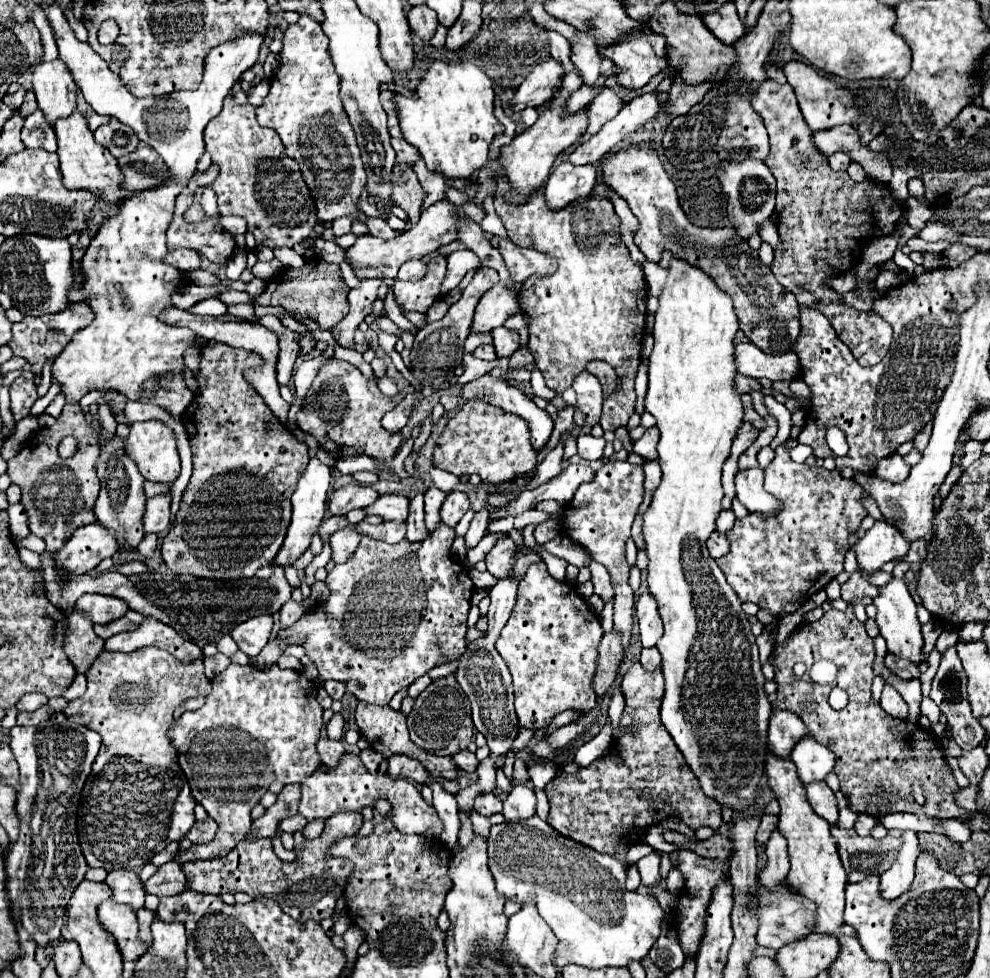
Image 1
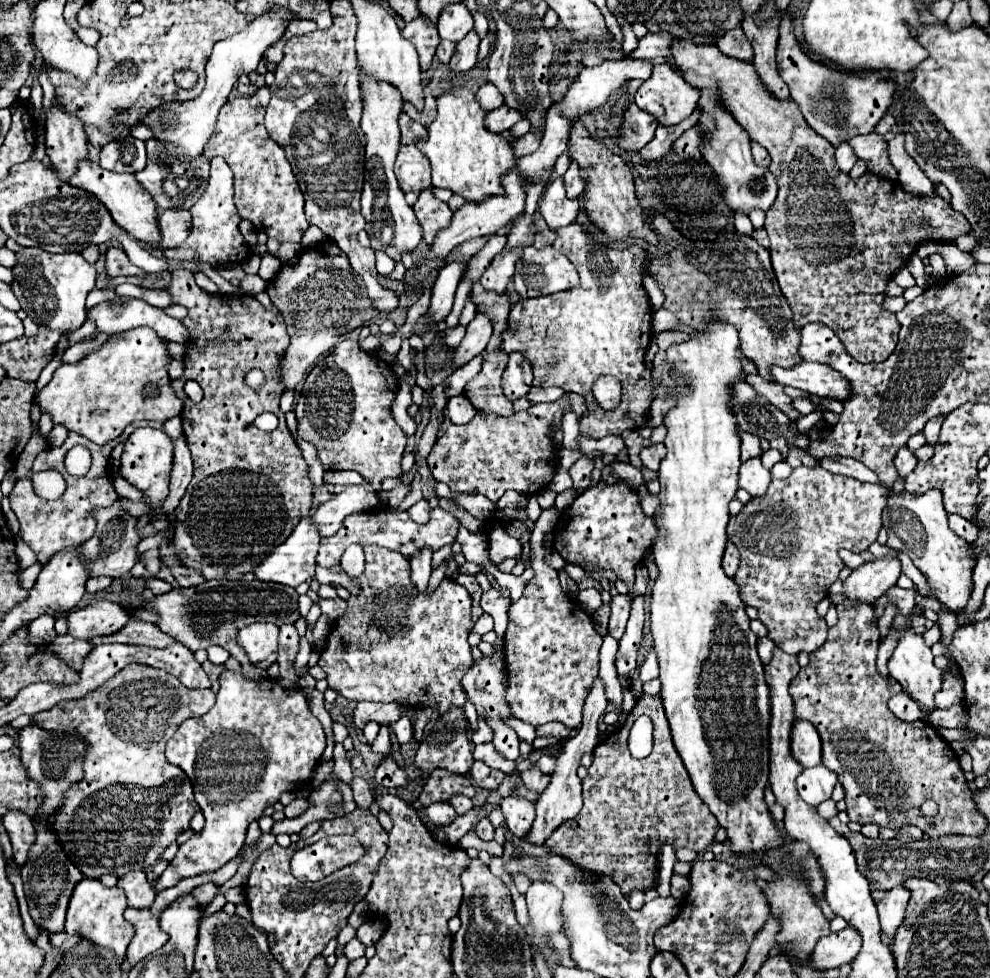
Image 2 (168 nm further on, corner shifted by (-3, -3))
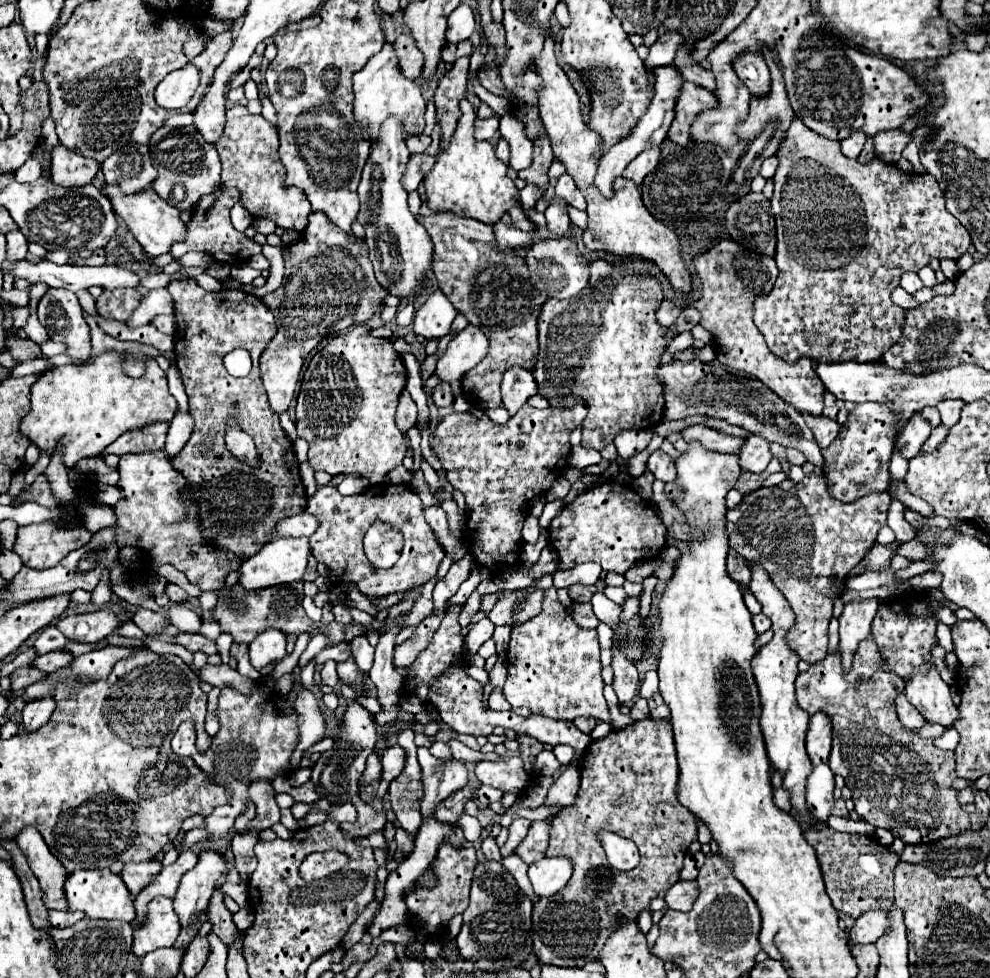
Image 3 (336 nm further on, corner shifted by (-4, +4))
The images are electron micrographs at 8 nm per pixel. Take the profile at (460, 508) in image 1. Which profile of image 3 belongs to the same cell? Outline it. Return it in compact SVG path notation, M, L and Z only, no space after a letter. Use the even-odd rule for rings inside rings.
M324 485L312 497L308 497L310 513L320 517L318 531L310 537L312 555L318 563L324 563L332 569L330 581L336 583L342 591L354 583L364 595L390 595L398 591L406 591L414 585L422 585L432 579L438 571L440 561L446 557L444 547L436 541L434 531L424 521L424 505L420 503L418 495L408 485L372 485L364 493L344 497L338 493L336 487ZM374 521L392 523L404 535L404 549L398 563L388 571L376 571L362 551L362 537Z

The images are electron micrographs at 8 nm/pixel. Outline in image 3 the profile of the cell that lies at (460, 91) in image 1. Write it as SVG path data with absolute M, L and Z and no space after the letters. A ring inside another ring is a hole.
M462 99L456 131L450 137L448 145L438 151L434 167L424 177L428 203L434 211L448 209L456 215L472 217L482 223L496 223L504 213L512 213L512 221L516 221L520 229L528 229L532 223L524 217L520 205L516 205L518 187L508 177L508 165L496 157L494 145L490 141L478 141L474 137L474 121L476 111L472 103L468 99Z

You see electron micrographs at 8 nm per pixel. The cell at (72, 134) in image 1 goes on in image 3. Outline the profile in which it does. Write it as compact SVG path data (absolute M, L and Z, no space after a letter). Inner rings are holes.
M104 183L104 193L108 195L110 203L112 203L112 209L118 217L124 219L124 223L128 225L130 233L136 237L136 241L142 245L142 249L152 255L152 257L158 257L158 255L164 255L164 253L170 253L170 247L174 241L182 241L184 235L186 235L186 225L182 223L180 219L180 211L172 205L168 205L154 189L144 189L144 191L138 191L138 193L130 193L126 195L120 185L116 183Z

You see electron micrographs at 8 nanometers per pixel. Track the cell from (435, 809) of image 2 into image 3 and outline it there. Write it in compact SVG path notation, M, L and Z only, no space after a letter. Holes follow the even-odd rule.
M466 813L460 815L460 827L462 827L464 837L468 841L476 841L480 837L480 833L482 833L482 825L478 823L478 819L474 819L474 817L466 815Z

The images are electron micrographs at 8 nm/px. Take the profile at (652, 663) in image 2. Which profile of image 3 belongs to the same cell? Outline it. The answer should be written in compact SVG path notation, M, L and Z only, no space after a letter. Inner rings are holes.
M652 669L652 671L648 671L646 673L646 677L642 679L642 685L640 685L640 695L642 697L650 697L652 693L656 693L658 691L658 675L656 675L656 671Z

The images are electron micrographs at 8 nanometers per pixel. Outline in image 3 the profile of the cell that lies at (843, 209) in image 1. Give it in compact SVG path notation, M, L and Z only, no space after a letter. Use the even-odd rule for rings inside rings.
M798 117L792 119L780 149L778 149L778 169L774 175L774 197L770 199L770 211L774 215L776 221L776 265L780 269L776 285L772 289L772 293L768 293L766 297L760 295L754 303L756 311L754 311L754 323L760 329L760 333L766 337L766 343L770 347L772 353L776 353L778 357L786 359L786 361L796 361L800 355L812 357L814 361L860 361L860 363L870 363L870 361L878 361L902 335L902 325L904 325L904 313L906 309L898 307L892 303L890 293L892 289L900 283L900 275L904 271L920 271L924 265L928 265L928 261L932 257L936 259L958 259L962 253L968 251L970 247L970 233L968 229L946 209L944 205L944 195L942 189L938 187L938 181L930 175L930 173L904 173L900 171L896 165L888 165L880 159L872 159L868 163L858 163L856 159L846 159L840 153L840 143L820 137L818 133L810 131Z

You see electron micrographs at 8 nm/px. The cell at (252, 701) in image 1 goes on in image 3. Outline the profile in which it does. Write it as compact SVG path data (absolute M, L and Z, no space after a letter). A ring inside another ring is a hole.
M224 687L220 691L216 719L220 723L220 731L216 733L216 737L212 737L208 751L196 749L194 723L188 723L188 721L184 725L180 725L178 733L172 737L172 751L176 755L194 759L194 763L208 775L210 783L226 789L226 795L230 797L230 801L226 805L216 807L208 817L204 817L204 829L208 831L206 841L194 849L182 851L180 857L170 867L164 867L158 873L158 877L154 877L152 883L146 889L142 889L142 893L134 901L134 907L136 907L134 923L140 923L144 919L144 909L152 897L158 897L158 895L174 897L180 877L186 871L196 867L198 857L204 849L212 849L220 855L226 855L226 851L230 847L230 839L228 839L230 831L234 829L236 817L246 813L246 809L248 809L248 801L250 801L248 789L254 781L260 781L260 779L274 781L276 775L286 775L292 771L290 757L298 745L298 713L294 709L290 713L278 711L274 695L264 695L264 691L260 691L260 687L254 687L248 695L240 693L234 687Z

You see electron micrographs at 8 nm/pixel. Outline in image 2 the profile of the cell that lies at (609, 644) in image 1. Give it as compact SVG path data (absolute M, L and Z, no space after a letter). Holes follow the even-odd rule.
M597 678L595 680L595 686L591 688L587 700L585 700L585 708L583 708L583 724L581 724L581 730L575 734L575 738L569 738L565 744L563 744L563 754L557 758L557 768L555 772L551 774L551 784L547 786L547 790L539 796L539 800L535 802L535 810L537 810L537 818L527 834L527 840L531 844L543 844L551 832L555 832L555 828L559 828L563 822L575 818L581 810L581 780L577 776L577 768L579 768L579 760L585 752L593 752L593 748L597 746L597 734L599 734L599 728L597 728L597 720L605 714L607 710L607 698L605 698L605 692L603 692L603 684L601 680Z

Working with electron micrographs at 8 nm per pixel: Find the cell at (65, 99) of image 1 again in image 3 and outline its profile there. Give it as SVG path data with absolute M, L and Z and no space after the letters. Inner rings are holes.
M62 143L52 147L52 169L50 179L62 187L74 187L92 183L100 163L96 159L86 159L76 149L68 149Z

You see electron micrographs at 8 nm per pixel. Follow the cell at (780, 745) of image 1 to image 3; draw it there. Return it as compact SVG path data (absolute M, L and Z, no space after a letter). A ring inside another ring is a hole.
M824 713L810 715L808 731L806 731L806 751L810 755L812 765L828 761L832 743L832 725Z

